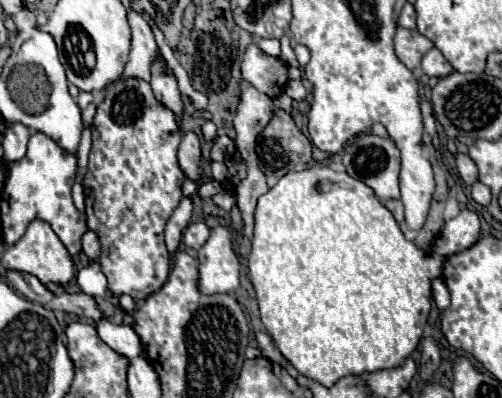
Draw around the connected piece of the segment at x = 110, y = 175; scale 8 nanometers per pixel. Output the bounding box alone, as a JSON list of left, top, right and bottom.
[83,78,185,306]

